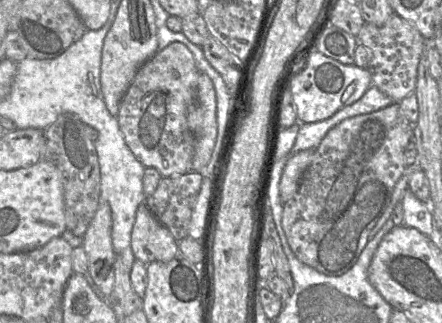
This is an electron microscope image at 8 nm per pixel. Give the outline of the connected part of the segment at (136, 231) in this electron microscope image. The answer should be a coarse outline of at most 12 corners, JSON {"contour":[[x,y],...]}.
{"contour":[[145,203],[131,230],[136,259],[169,261],[178,241]]}

